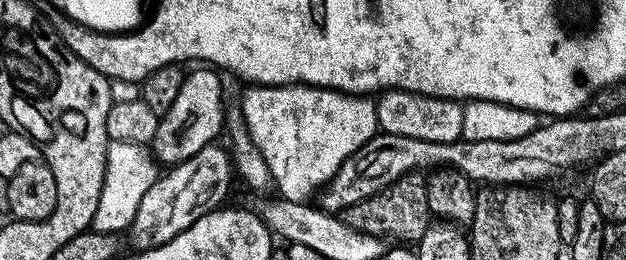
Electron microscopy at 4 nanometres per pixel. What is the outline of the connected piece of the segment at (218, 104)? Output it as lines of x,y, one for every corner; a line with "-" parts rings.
194,67
190,74
181,78
176,99
172,99
172,107
168,107
166,113
161,114
156,127
156,135
152,142
152,153
163,166
178,165
184,159
196,155
204,146
217,142
224,129
226,119
226,105
222,101
222,81
219,74
210,67

